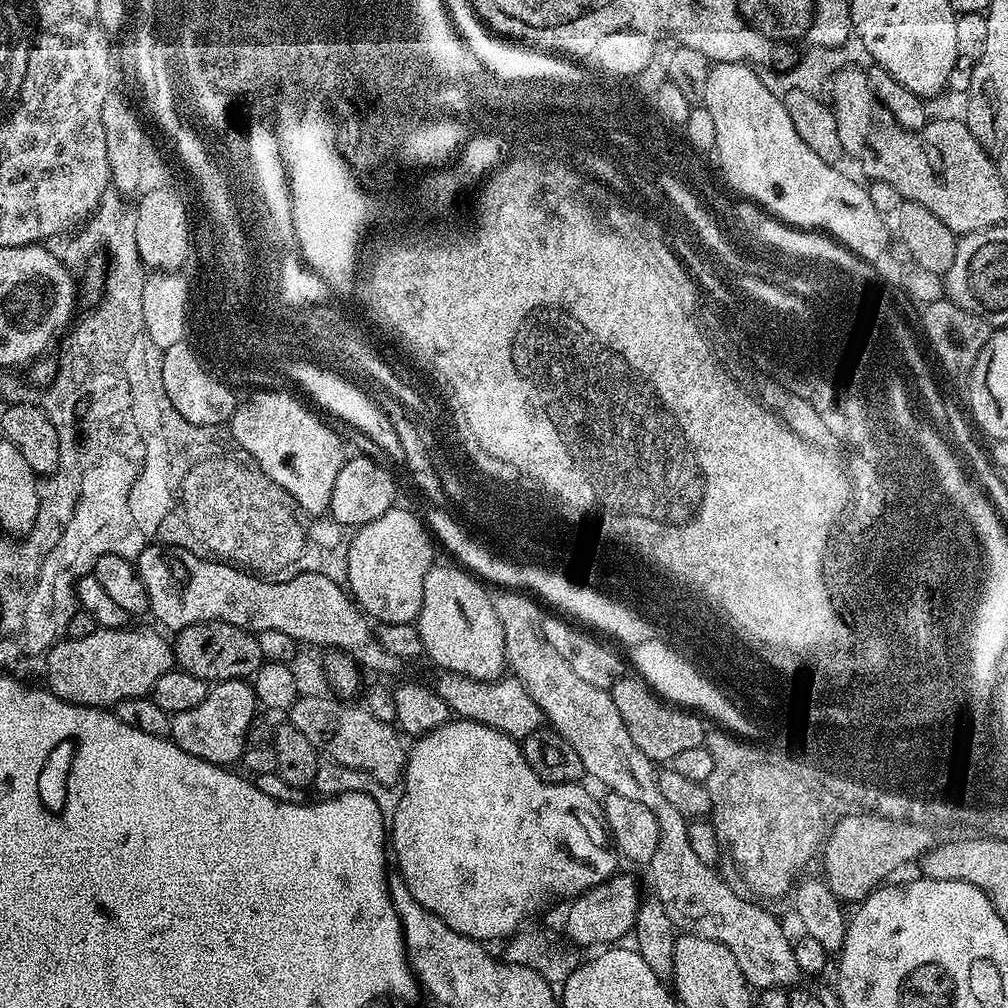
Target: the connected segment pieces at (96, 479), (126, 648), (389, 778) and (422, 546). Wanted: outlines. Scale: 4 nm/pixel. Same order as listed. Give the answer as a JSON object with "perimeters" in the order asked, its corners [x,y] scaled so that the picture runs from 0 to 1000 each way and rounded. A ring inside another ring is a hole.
{"perimeters":[[[[107,456],[87,468],[83,476],[82,500],[75,508],[73,522],[60,537],[56,548],[52,548],[48,563],[44,563],[44,579],[56,579],[56,603],[60,603],[60,595],[71,599],[75,592],[75,576],[90,568],[97,554],[105,550],[137,554],[141,546],[154,539],[154,529],[136,517],[131,508],[131,492],[136,486],[137,480],[131,480],[131,460],[123,460],[123,456]]],[[[100,623],[86,633],[63,633],[47,647],[47,682],[60,694],[110,703],[125,692],[147,690],[161,669],[172,666],[171,640],[151,623]]],[[[300,688],[286,703],[285,713],[324,753],[341,762],[361,765],[380,780],[386,780],[401,769],[403,738],[398,727],[389,718],[377,716],[361,700],[352,702],[349,696],[340,693],[328,694],[325,690]],[[398,734],[398,735],[397,735]]],[[[391,502],[383,506],[379,514],[371,514],[371,518],[356,521],[347,538],[344,586],[353,596],[357,606],[377,619],[408,619],[412,616],[419,605],[419,577],[423,577],[423,569],[431,559],[431,536],[421,516],[404,503],[397,503]]]]}

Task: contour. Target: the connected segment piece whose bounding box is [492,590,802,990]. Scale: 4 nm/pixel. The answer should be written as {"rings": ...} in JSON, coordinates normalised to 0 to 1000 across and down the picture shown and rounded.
{"rings":[[[500,585],[497,588],[496,592],[493,590],[489,594],[488,600],[494,609],[494,617],[498,617],[500,654],[507,670],[516,675],[518,681],[522,681],[526,692],[530,692],[530,696],[536,701],[548,725],[562,732],[565,740],[569,740],[573,752],[577,752],[577,760],[584,771],[588,770],[593,777],[600,778],[603,786],[612,786],[618,788],[620,792],[629,792],[629,796],[637,796],[637,800],[643,801],[645,808],[653,812],[655,820],[653,843],[649,843],[649,851],[643,854],[641,864],[647,868],[647,881],[651,884],[648,885],[650,892],[655,893],[661,907],[665,907],[665,915],[676,926],[704,931],[720,938],[720,942],[724,942],[724,946],[732,950],[732,958],[747,981],[782,982],[790,978],[785,976],[796,972],[796,965],[788,950],[787,934],[785,932],[782,934],[777,919],[756,898],[737,893],[710,866],[711,862],[707,858],[696,855],[696,851],[689,849],[688,843],[685,840],[684,814],[677,808],[673,808],[673,804],[669,804],[669,800],[665,800],[661,792],[657,792],[651,775],[652,759],[645,752],[641,752],[641,748],[637,748],[633,740],[629,740],[629,732],[625,732],[625,724],[621,724],[621,716],[617,716],[617,708],[613,708],[613,700],[609,700],[606,686],[602,683],[584,681],[579,674],[573,673],[573,669],[569,669],[569,665],[565,665],[565,661],[562,661],[562,656],[550,646],[550,641],[542,637],[536,620],[538,606],[536,607],[535,601],[537,600],[531,594],[528,596],[524,589],[516,585]]]}

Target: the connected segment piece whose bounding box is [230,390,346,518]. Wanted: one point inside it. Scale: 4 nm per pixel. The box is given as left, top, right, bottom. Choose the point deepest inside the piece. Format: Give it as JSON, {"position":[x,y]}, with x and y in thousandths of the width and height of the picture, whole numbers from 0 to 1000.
{"position":[294,446]}

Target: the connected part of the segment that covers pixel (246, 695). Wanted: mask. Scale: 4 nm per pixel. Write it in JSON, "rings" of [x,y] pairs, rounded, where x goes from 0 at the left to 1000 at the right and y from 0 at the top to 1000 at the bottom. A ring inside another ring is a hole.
{"rings":[[[215,676],[196,700],[170,709],[168,733],[190,751],[200,752],[209,758],[230,760],[233,759],[230,757],[235,757],[241,751],[246,738],[247,720],[255,706],[254,687],[247,676]]]}

